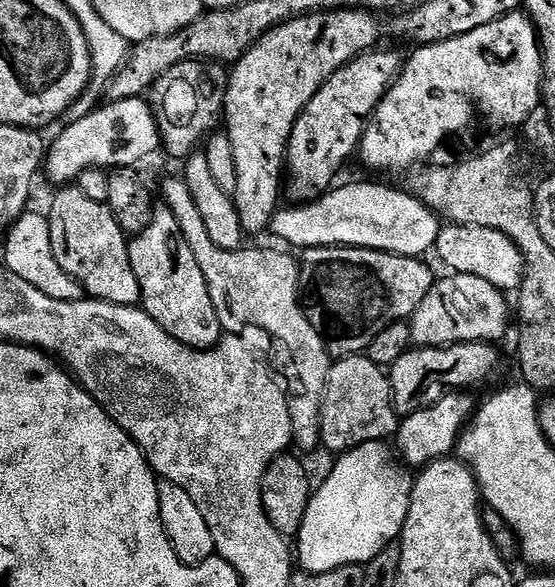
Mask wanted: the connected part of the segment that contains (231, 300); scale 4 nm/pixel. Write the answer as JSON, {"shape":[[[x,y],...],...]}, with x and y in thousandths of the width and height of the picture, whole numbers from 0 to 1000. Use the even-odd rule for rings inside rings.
{"shape":[[[326,302],[299,305],[292,330],[294,346],[314,361],[328,399],[364,460],[364,470],[371,474],[373,496],[378,497],[378,511],[386,511],[398,564],[432,566],[438,555],[463,555],[486,574],[499,576],[519,595],[519,603],[533,622],[533,637],[541,642],[541,664],[548,670],[541,678],[542,693],[528,690],[523,702],[526,750],[535,768],[575,761],[577,690],[602,610],[591,601],[584,571],[569,560],[544,520],[539,445],[505,426],[393,422],[378,407],[364,365],[342,332],[341,317]]]}

